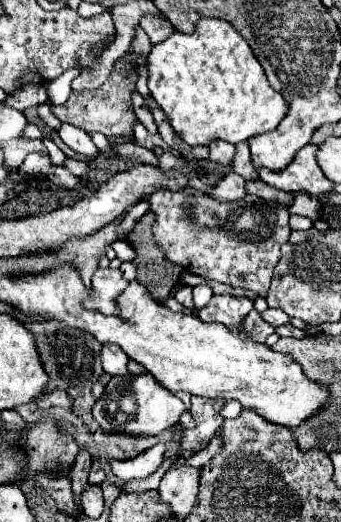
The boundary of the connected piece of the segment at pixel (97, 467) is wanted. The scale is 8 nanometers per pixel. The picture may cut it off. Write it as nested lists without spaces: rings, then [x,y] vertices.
[[[95,457],[95,459],[93,459],[93,473],[89,475],[89,483],[99,485],[99,483],[103,483],[103,481],[105,481],[105,471],[103,471],[101,459],[99,459],[99,457]]]

